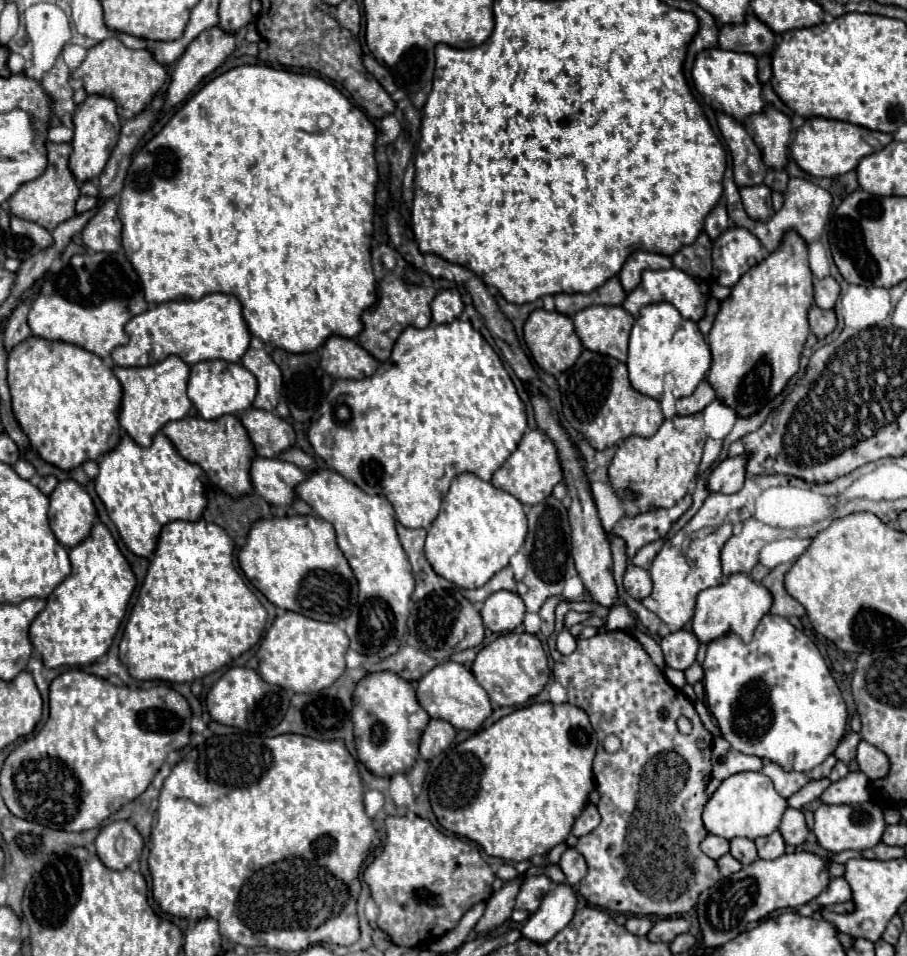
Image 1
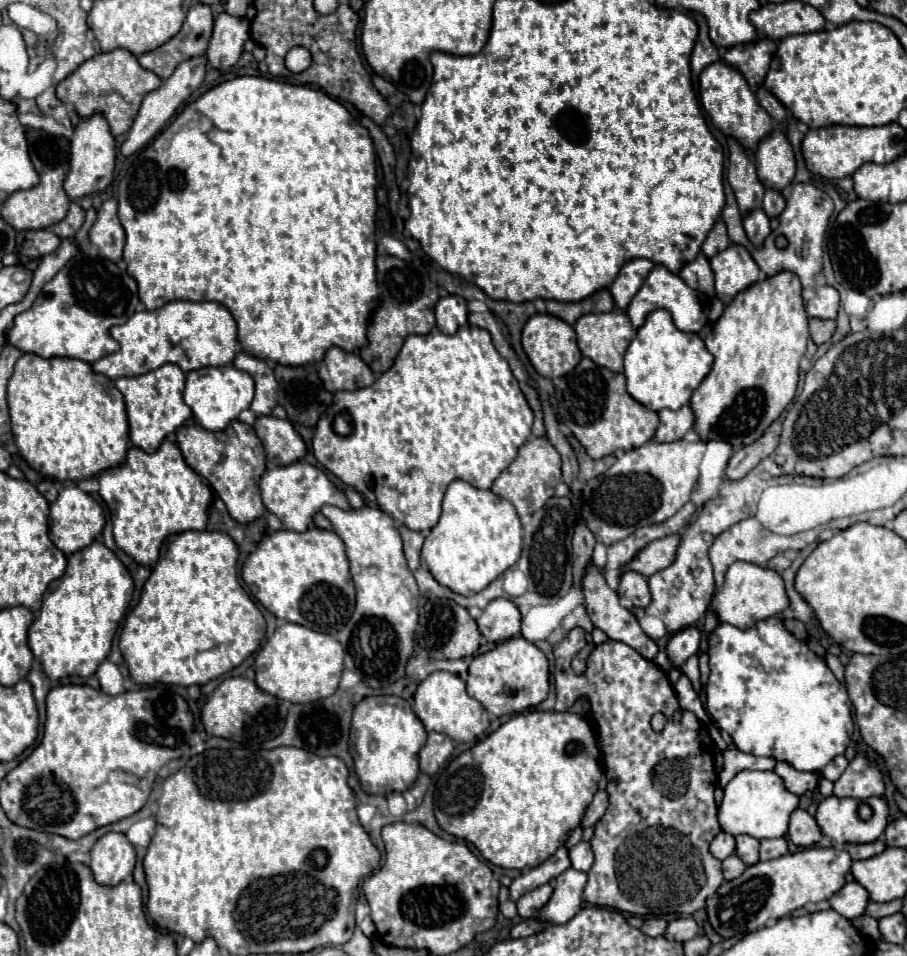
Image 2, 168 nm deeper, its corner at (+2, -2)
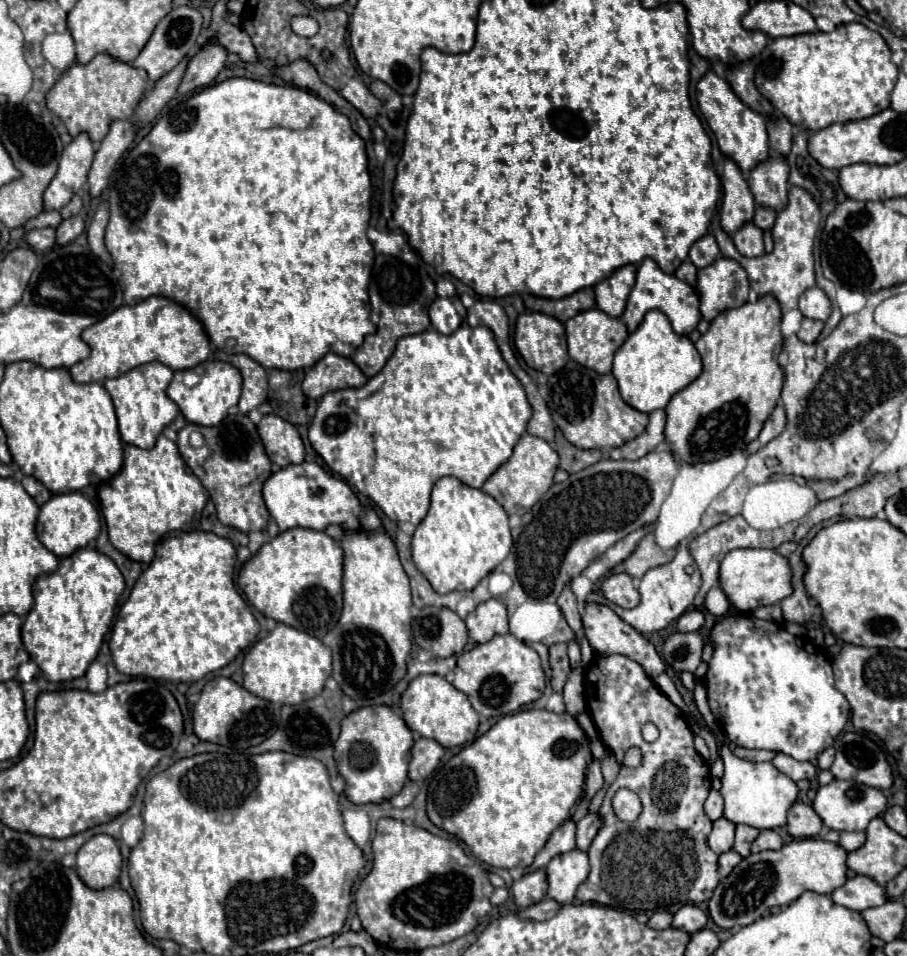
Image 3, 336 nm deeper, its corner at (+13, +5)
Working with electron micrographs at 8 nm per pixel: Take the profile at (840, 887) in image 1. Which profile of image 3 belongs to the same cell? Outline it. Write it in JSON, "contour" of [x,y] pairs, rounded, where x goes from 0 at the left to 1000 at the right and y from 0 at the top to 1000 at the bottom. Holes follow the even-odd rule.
{"contour":[[[956,916],[936,918],[927,929],[923,929],[916,935],[916,941],[921,946],[932,948],[932,950],[943,952],[943,954],[949,954],[949,952],[960,950],[960,948],[971,948],[974,944],[978,944],[974,927],[958,921]]]}

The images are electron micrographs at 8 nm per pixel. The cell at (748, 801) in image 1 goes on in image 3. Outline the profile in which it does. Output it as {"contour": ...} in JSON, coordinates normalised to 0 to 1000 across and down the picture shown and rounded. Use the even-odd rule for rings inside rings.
{"contour":[[[795,780],[794,792],[799,799],[795,814],[795,833],[799,839],[797,854],[808,862],[824,862],[835,868],[865,864],[870,843],[879,837],[879,822],[865,810],[861,810],[850,797],[826,797],[813,793],[802,780]]]}

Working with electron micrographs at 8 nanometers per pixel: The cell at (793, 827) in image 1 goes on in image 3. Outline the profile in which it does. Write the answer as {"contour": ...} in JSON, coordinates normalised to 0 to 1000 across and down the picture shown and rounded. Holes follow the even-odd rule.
{"contour":[[[877,839],[870,845],[870,851],[868,851],[868,870],[874,877],[896,877],[896,874],[901,874],[905,870],[905,866],[907,866],[907,860],[896,849],[896,845],[892,841]]]}

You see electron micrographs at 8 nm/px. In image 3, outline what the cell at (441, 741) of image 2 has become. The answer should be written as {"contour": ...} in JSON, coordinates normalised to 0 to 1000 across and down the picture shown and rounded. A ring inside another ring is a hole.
{"contour":[[[460,772],[453,782],[453,797],[451,797],[451,814],[462,818],[471,814],[484,799],[491,782],[475,772]]]}

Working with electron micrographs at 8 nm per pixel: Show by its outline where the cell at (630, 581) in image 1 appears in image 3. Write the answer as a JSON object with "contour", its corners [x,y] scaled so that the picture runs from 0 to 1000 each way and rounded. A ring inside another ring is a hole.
{"contour":[[[689,598],[674,600],[671,605],[667,605],[663,611],[663,619],[669,628],[678,630],[685,636],[698,636],[705,632],[705,619],[698,611],[698,605]]]}

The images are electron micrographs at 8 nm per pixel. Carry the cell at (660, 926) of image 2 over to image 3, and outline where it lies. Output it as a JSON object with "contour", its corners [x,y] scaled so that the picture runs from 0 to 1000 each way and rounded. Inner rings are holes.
{"contour":[[[722,954],[713,962],[713,969],[720,973],[733,973],[733,971],[738,971],[738,967],[740,967],[740,956],[735,956],[735,954]]]}

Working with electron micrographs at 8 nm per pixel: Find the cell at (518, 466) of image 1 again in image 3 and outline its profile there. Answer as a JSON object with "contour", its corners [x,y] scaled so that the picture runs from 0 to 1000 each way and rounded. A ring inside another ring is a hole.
{"contour":[[[577,454],[570,467],[566,469],[566,477],[537,500],[530,513],[541,517],[557,531],[559,538],[579,538],[610,506],[610,496],[614,492],[614,485],[616,477],[607,464],[603,464],[599,458]]]}

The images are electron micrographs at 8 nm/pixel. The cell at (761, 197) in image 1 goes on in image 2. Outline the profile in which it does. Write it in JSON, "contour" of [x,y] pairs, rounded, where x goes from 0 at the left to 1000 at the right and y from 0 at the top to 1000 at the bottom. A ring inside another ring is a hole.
{"contour":[[[840,219],[829,221],[825,227],[820,227],[820,242],[829,256],[840,258],[842,250],[849,246],[849,229]]]}

